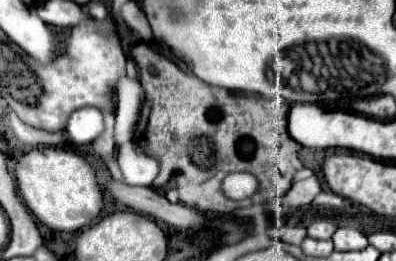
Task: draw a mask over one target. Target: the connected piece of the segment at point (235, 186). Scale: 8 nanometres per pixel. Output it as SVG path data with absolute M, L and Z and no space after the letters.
M235 172L223 180L223 194L231 200L251 198L259 190L259 182L249 172Z

